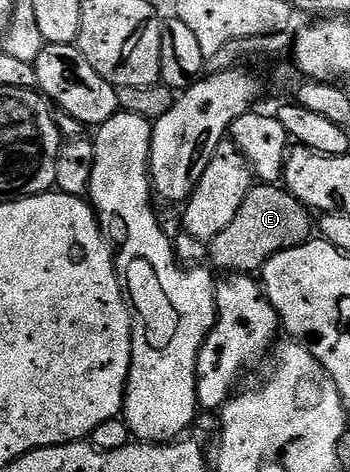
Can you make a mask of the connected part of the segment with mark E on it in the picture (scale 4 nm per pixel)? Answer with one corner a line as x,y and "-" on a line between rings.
258,183
247,194
231,224
208,243
210,265
214,269
225,270
227,274
258,273
275,254
293,249
310,239
313,232
311,216
310,209
286,192
284,187

